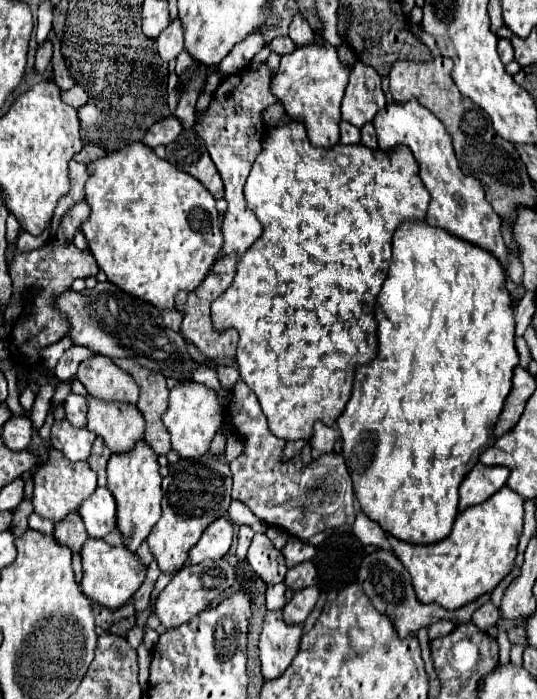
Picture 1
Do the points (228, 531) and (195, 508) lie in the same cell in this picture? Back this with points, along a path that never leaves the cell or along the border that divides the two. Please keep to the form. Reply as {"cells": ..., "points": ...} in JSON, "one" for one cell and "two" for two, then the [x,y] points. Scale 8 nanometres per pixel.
{"cells":"two","points":[[187,565],[189,551],[200,541],[204,530],[218,518],[227,517]]}

